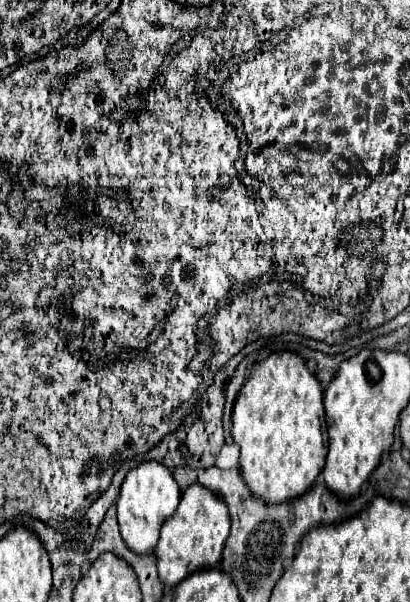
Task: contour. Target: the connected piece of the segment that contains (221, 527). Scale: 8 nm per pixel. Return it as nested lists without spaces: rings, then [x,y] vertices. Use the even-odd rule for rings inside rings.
[[[191,484],[181,494],[181,502],[177,512],[163,524],[161,538],[155,548],[159,578],[165,586],[177,586],[191,572],[201,568],[215,568],[221,562],[221,552],[225,540],[229,538],[229,510],[221,496],[211,494],[205,486]]]

